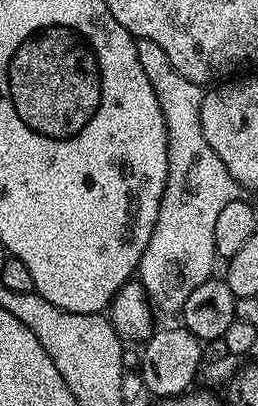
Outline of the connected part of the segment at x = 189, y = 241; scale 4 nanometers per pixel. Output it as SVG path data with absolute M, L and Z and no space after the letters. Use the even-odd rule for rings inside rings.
M145 39L136 40L138 61L142 61L142 73L154 85L154 93L158 103L162 105L162 115L166 117L166 131L168 133L168 176L166 189L162 193L162 205L158 209L158 221L154 221L154 233L150 233L150 241L140 258L138 268L138 281L146 289L148 302L157 312L176 311L183 312L186 297L202 281L213 278L212 271L218 264L218 256L214 249L214 224L222 214L222 208L230 205L230 201L241 198L242 188L234 177L230 177L230 169L222 165L222 157L210 149L210 141L206 141L206 133L202 133L202 101L204 91L201 84L192 83L174 65L170 65L170 57L154 41Z

